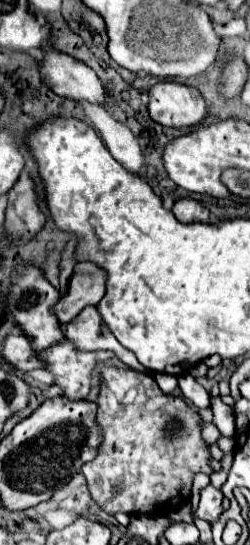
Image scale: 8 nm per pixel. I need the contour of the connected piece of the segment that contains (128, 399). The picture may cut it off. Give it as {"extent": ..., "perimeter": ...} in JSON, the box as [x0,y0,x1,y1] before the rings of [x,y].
{"extent":[81,367,213,515],"perimeter":[[[105,367],[97,405],[97,421],[105,429],[103,443],[99,455],[85,463],[81,471],[91,497],[109,515],[119,511],[149,515],[149,509],[157,505],[171,507],[171,503],[187,501],[193,477],[197,473],[213,473],[209,465],[211,451],[201,437],[199,413],[183,399],[165,395],[151,375]]]}

